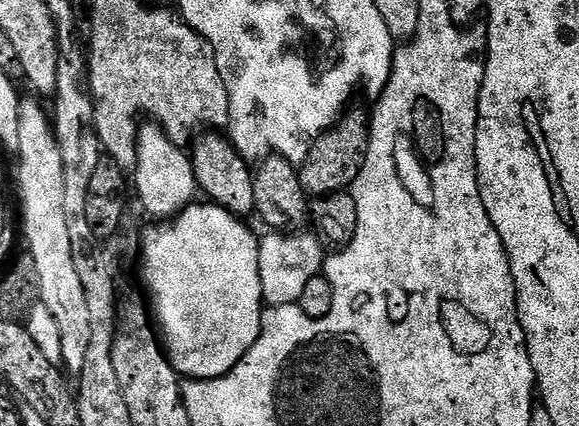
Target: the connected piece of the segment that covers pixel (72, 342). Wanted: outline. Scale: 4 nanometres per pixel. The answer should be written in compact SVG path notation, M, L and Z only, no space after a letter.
M31 98L19 103L19 198L23 201L23 234L27 237L26 249L33 256L37 268L41 305L53 312L61 332L62 365L66 373L78 376L83 373L91 350L91 318L81 276L77 276L71 224L67 220L65 204L65 172L59 140L55 136L52 119Z

